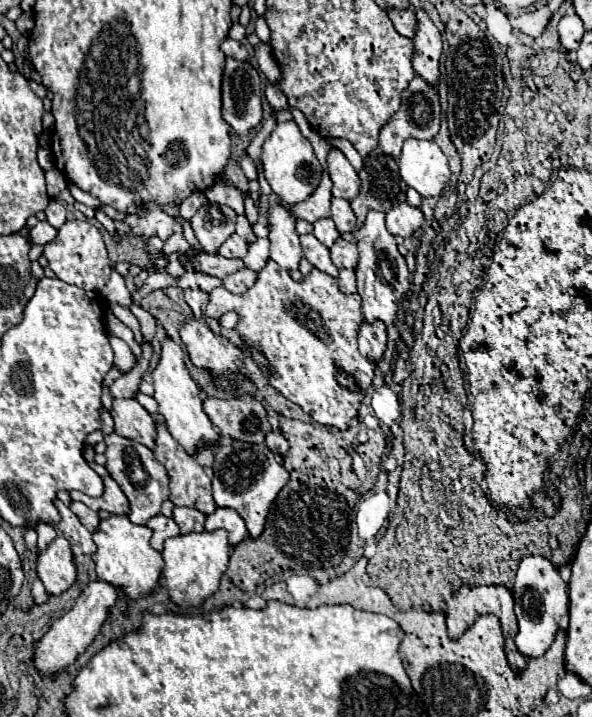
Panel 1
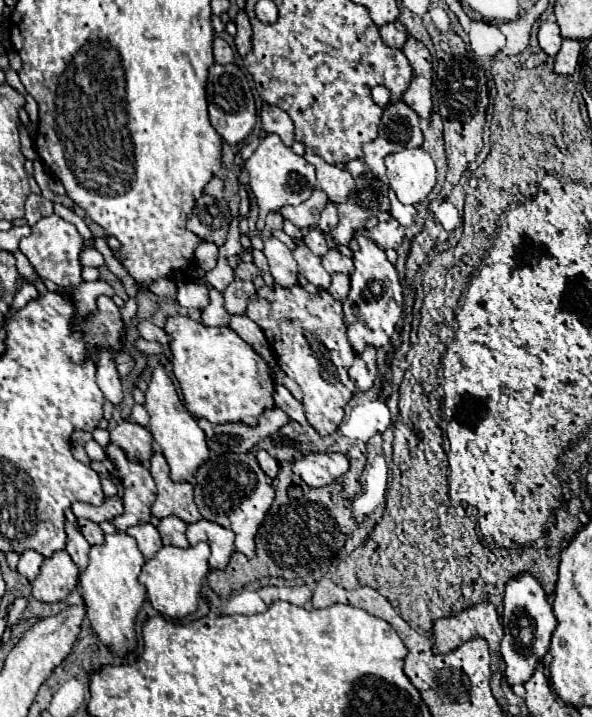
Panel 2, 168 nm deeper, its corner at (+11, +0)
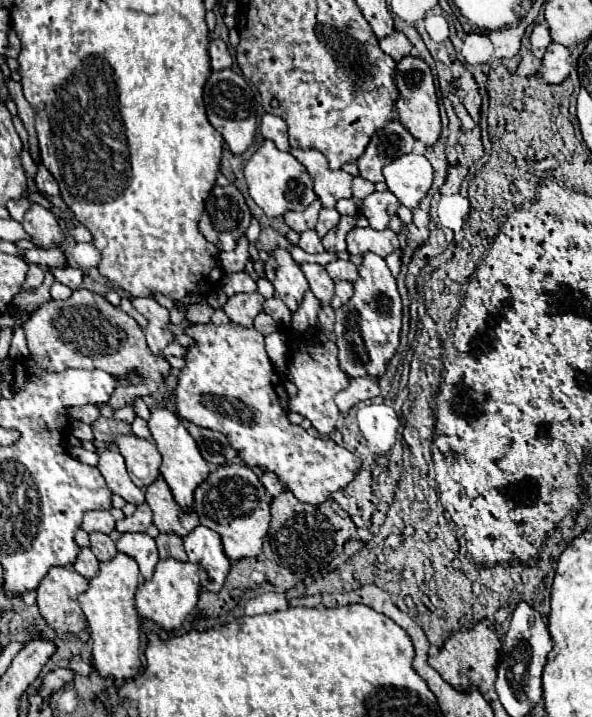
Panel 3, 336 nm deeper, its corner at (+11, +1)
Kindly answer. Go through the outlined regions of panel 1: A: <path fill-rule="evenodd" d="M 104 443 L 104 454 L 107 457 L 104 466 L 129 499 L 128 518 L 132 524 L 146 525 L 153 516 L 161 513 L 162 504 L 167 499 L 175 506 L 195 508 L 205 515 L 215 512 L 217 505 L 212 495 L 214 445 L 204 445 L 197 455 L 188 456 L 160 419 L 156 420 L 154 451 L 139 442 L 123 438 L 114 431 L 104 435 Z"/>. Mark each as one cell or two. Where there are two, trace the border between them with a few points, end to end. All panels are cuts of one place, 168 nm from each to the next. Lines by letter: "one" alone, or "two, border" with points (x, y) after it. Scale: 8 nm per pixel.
A: two, border (154, 451), (153, 455), (156, 461), (166, 471), (169, 491), (168, 499)

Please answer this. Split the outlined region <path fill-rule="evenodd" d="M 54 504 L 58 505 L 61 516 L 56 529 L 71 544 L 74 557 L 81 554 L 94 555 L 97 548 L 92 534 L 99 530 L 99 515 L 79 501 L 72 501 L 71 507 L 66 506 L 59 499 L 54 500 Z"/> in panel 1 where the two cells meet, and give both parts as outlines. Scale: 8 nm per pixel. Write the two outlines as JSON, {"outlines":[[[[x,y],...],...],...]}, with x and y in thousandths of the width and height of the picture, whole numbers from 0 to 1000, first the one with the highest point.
{"outlines":[[[[91,697],[91,703],[98,704],[103,727],[95,731],[95,738],[100,745],[120,759],[122,770],[127,775],[159,774],[164,767],[154,742],[137,731],[130,718],[127,718],[118,707],[106,703],[103,697]]],[[[122,699],[118,710],[132,720],[137,731],[154,742],[154,746],[167,739],[167,718],[154,711],[154,709],[144,706],[140,702],[133,702],[133,699]]]]}

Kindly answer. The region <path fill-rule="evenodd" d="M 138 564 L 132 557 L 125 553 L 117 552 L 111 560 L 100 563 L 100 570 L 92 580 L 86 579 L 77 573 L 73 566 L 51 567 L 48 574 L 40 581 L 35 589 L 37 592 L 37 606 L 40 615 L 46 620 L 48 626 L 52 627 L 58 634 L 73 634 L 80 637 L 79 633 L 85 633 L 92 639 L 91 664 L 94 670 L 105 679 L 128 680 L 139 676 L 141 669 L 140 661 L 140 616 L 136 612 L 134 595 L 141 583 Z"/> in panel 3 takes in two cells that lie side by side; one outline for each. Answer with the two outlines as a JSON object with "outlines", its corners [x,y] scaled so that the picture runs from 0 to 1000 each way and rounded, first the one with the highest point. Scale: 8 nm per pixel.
{"outlines":[[[[198,770],[188,781],[169,785],[162,805],[150,809],[150,820],[132,831],[135,847],[147,863],[147,888],[155,891],[154,926],[177,947],[216,948],[235,943],[236,859],[230,854],[226,830],[238,813],[233,787],[211,771]]],[[[123,789],[86,791],[81,801],[68,810],[68,816],[59,821],[63,826],[63,845],[68,858],[78,865],[81,873],[88,874],[98,884],[123,884],[135,888],[133,883],[144,883],[147,863],[132,840],[132,831],[144,827],[150,820],[150,808],[130,799]]]]}

